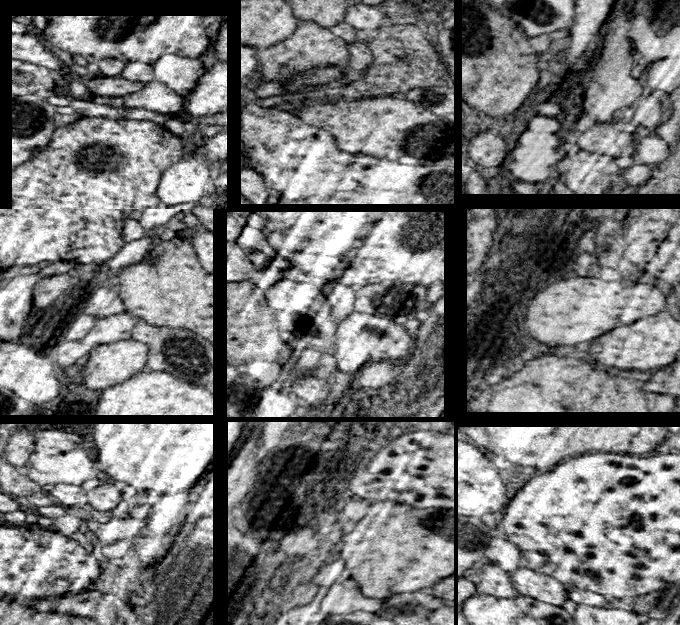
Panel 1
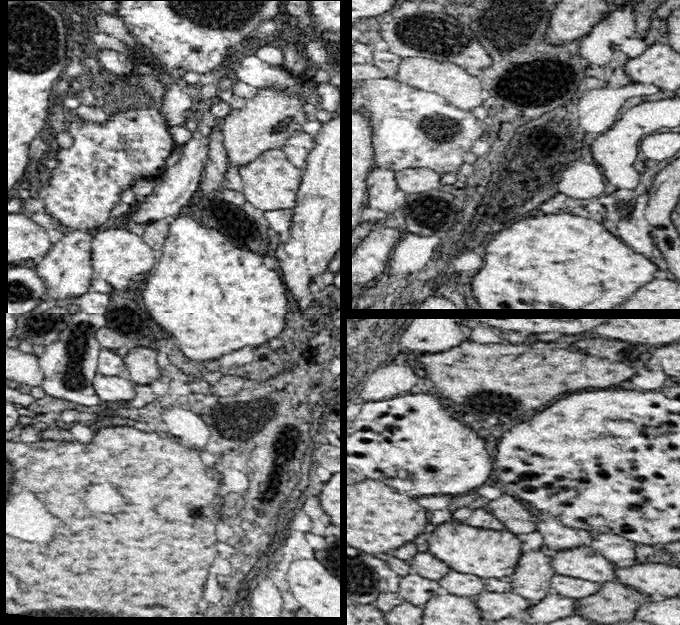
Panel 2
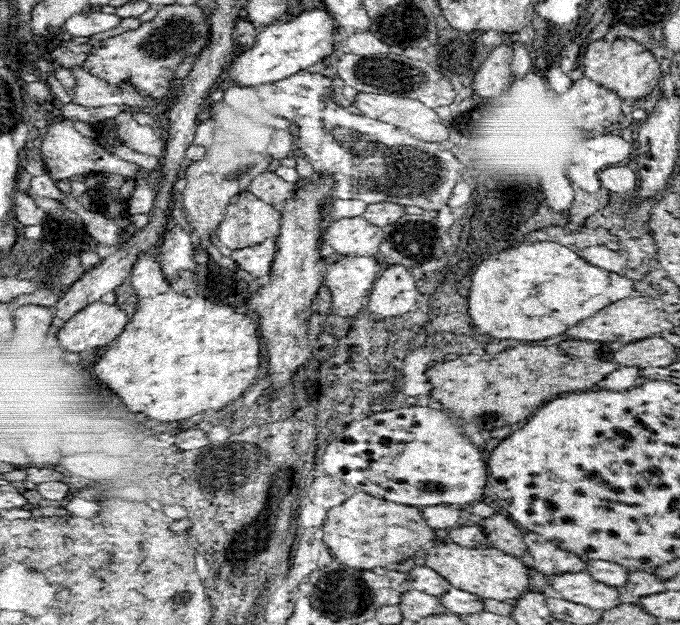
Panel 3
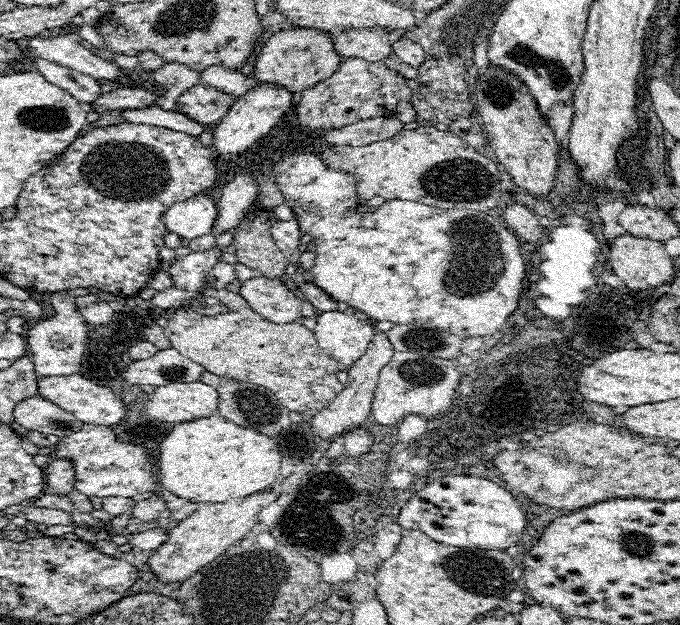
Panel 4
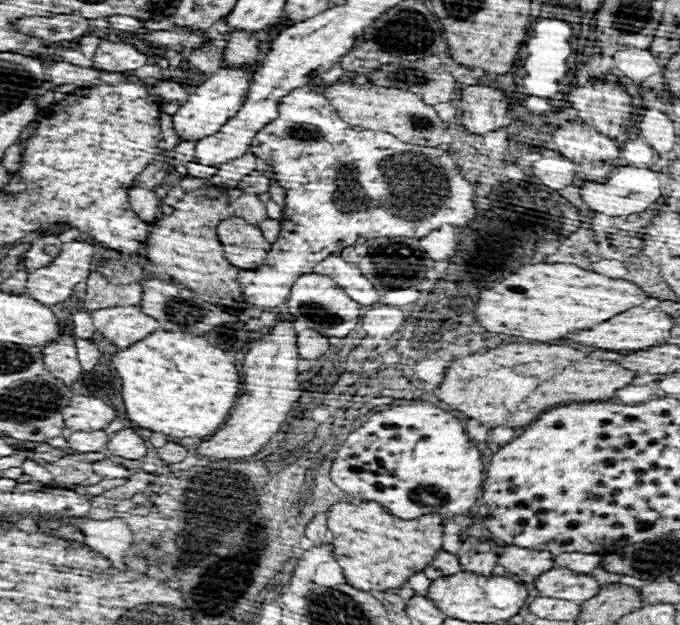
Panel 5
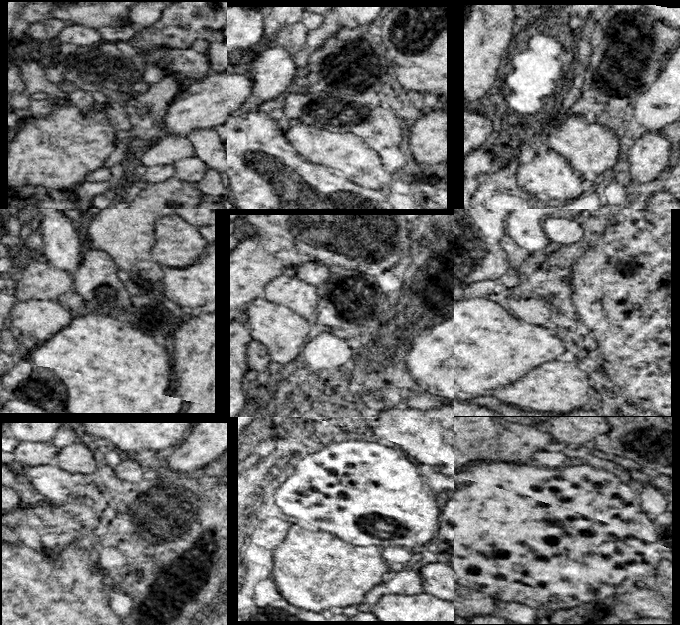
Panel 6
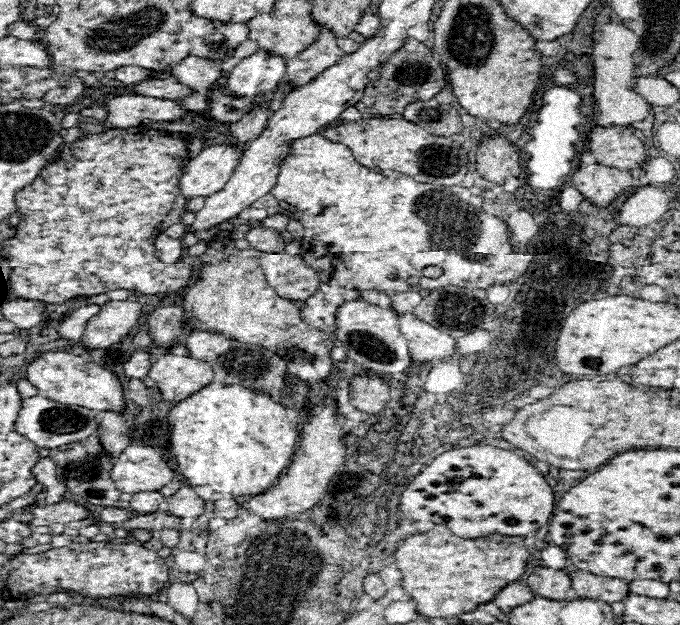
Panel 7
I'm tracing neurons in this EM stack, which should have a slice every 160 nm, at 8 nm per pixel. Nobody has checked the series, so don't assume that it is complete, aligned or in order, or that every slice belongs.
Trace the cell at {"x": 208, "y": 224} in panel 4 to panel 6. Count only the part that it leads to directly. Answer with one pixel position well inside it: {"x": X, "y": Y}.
{"x": 220, "y": 98}

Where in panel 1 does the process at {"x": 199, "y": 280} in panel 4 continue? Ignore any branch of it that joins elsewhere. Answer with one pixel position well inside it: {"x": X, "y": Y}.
{"x": 159, "y": 212}

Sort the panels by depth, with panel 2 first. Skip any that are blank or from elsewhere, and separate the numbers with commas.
2, 3, 6, 5, 7, 1, 4

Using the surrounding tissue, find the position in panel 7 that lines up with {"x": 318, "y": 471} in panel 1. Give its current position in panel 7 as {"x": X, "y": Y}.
{"x": 376, "y": 491}

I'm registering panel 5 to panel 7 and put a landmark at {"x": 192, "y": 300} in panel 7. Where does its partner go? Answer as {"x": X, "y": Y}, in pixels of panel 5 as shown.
{"x": 142, "y": 259}

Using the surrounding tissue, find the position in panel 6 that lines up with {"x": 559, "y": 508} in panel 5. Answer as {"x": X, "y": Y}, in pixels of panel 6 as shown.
{"x": 499, "y": 562}

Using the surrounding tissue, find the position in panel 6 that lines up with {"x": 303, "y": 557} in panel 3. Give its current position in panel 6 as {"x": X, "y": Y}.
{"x": 245, "y": 590}

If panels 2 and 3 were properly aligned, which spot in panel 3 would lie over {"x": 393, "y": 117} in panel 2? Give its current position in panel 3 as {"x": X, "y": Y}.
{"x": 363, "y": 149}

